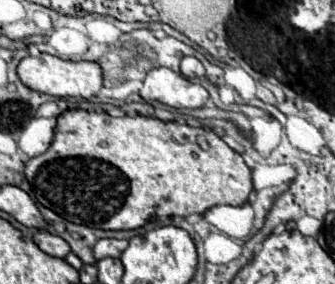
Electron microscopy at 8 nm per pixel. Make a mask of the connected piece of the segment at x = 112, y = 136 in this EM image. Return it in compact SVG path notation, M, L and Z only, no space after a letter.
M66 111L58 117L50 149L26 163L26 179L40 205L72 223L98 229L138 229L162 215L188 217L216 205L244 205L254 191L252 171L226 141L204 127L166 123L154 117L110 117L98 111Z

